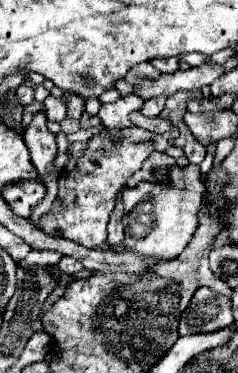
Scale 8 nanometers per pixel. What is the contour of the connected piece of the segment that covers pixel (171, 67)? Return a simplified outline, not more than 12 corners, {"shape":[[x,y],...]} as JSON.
{"shape":[[180,58],[150,60],[158,72],[176,72]]}

